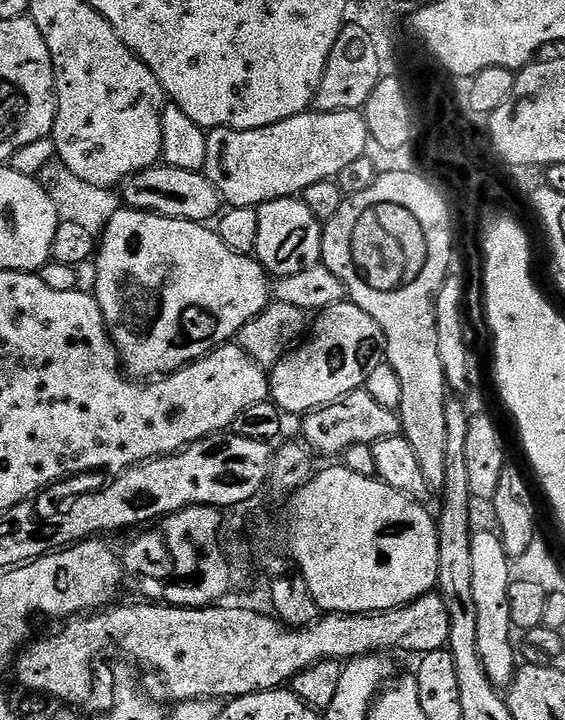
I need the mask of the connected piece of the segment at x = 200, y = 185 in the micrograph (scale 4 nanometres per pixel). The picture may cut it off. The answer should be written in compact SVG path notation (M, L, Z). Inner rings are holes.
M167 166L148 168L144 172L135 172L122 185L123 203L139 212L157 212L160 216L169 216L175 220L195 220L212 222L222 211L220 191L210 182L203 172L178 170Z

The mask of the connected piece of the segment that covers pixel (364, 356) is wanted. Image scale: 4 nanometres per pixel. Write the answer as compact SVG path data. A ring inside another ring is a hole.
M335 304L319 313L315 320L316 325L313 328L311 325L303 343L286 353L270 369L270 399L285 414L311 413L363 389L368 372L386 356L384 335L378 322L357 304Z

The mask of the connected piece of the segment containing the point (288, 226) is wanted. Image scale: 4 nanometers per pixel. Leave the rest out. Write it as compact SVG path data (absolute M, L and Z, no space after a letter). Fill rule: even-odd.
M287 196L281 200L268 200L256 209L258 214L258 242L254 253L264 271L273 277L298 274L310 266L321 263L322 222L314 216L314 210L306 206L302 198Z

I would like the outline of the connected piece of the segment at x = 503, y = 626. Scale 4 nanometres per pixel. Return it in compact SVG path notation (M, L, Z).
M473 531L471 549L471 570L474 578L471 585L474 588L475 609L478 610L477 648L481 656L489 680L500 690L507 689L513 676L518 671L516 664L516 648L512 645L512 619L510 618L510 586L514 573L510 565L510 557L506 554L504 544L495 531Z

